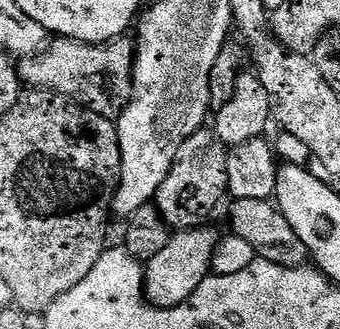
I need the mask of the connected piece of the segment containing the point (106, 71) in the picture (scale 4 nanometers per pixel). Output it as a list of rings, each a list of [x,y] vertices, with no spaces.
[[[129,35],[119,36],[106,44],[54,38],[41,52],[17,61],[18,79],[27,89],[55,92],[68,97],[74,104],[92,109],[100,114],[100,118],[117,121],[133,91],[135,47],[135,41]]]

